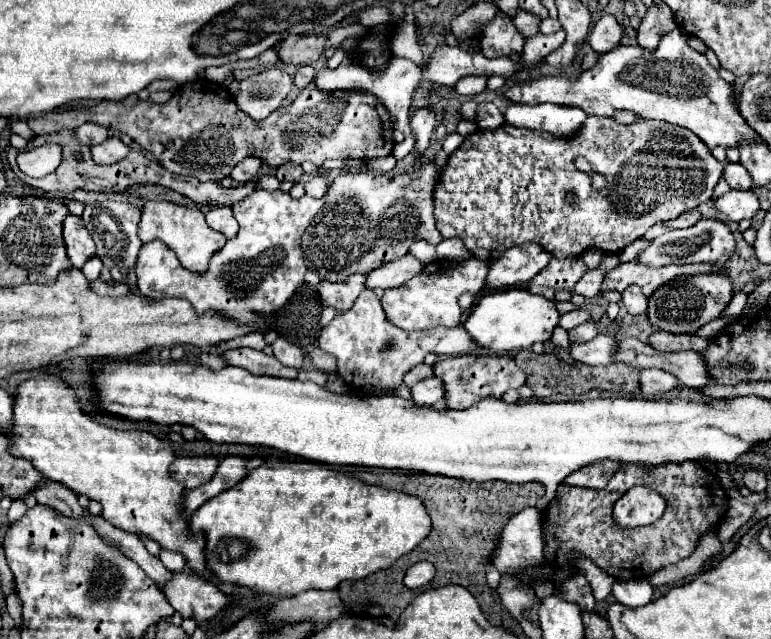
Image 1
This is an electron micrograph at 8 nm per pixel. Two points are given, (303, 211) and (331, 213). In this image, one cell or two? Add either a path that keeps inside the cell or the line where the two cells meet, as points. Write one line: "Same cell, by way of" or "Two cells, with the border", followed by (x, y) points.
Two cells, with the border (307, 270), (301, 247), (301, 239), (306, 228), (310, 226), (312, 218), (320, 211), (320, 208), (323, 208), (324, 201), (322, 199)

